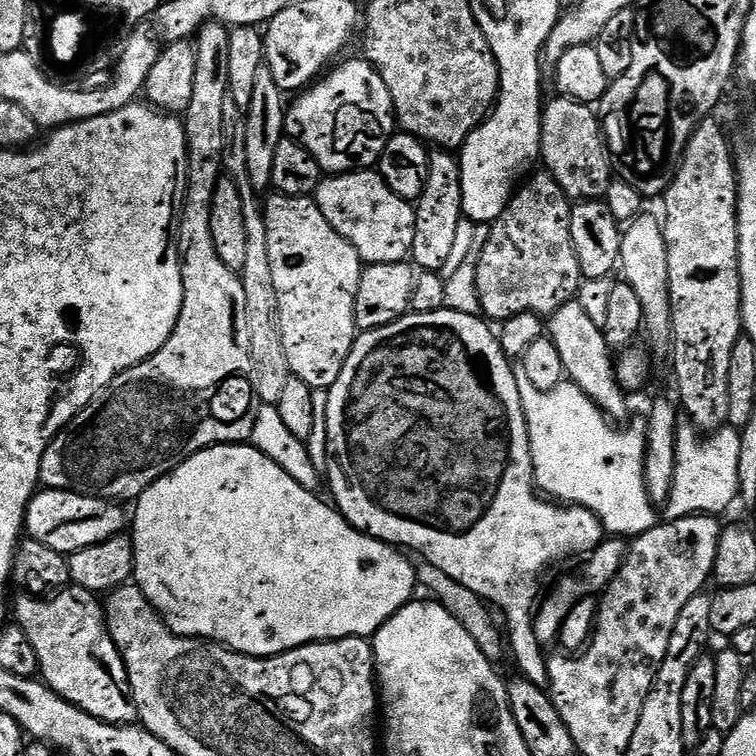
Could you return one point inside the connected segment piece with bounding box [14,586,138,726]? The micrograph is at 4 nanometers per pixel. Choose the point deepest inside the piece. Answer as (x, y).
(78, 660)

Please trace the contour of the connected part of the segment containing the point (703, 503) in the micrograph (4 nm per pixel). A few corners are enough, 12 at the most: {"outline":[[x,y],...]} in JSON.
{"outline":[[737,429],[676,430],[667,519],[721,514],[740,494]]}

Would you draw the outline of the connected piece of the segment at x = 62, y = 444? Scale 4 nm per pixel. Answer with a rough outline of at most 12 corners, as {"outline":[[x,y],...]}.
{"outline":[[230,31],[194,37],[170,338],[48,443],[40,484],[135,501],[251,441],[246,290],[218,258]]}

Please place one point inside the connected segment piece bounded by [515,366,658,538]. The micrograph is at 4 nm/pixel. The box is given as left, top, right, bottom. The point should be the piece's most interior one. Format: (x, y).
(578, 455)

